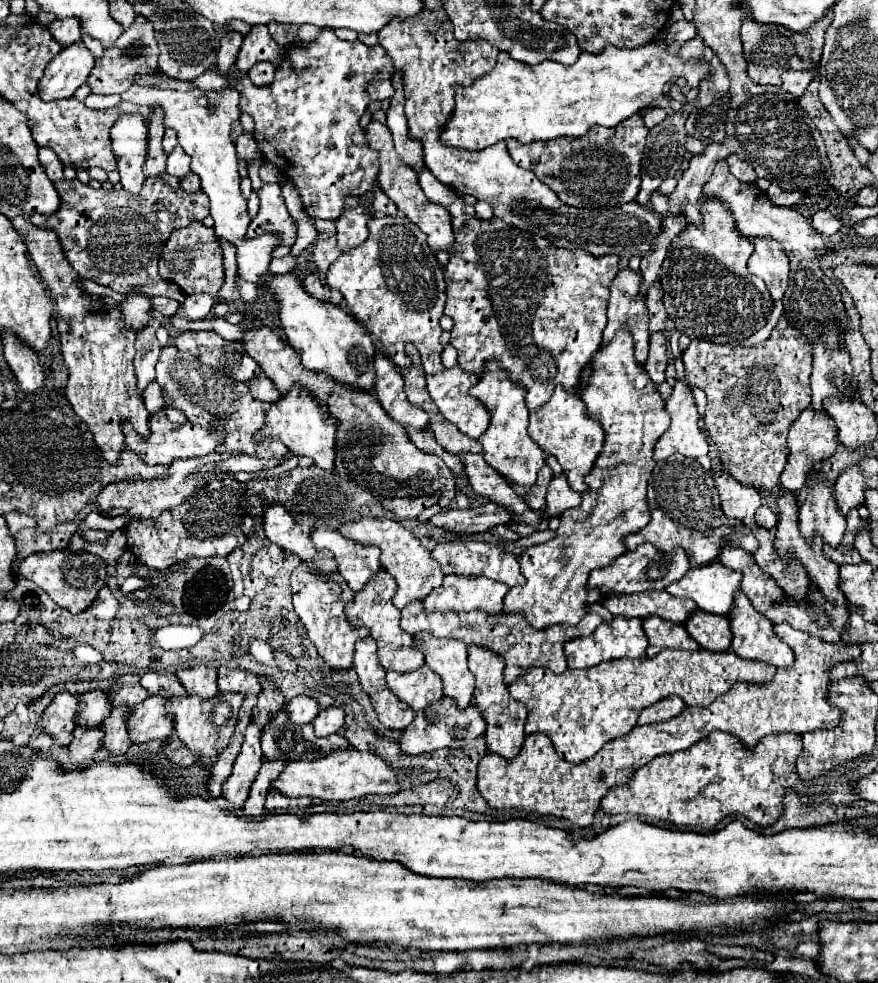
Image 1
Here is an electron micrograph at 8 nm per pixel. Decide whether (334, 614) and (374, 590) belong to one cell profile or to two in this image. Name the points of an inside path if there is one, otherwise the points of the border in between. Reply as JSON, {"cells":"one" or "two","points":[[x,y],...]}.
{"cells":"two","points":[[352,595],[350,602],[345,607],[346,616],[353,627],[367,628],[369,635]]}

